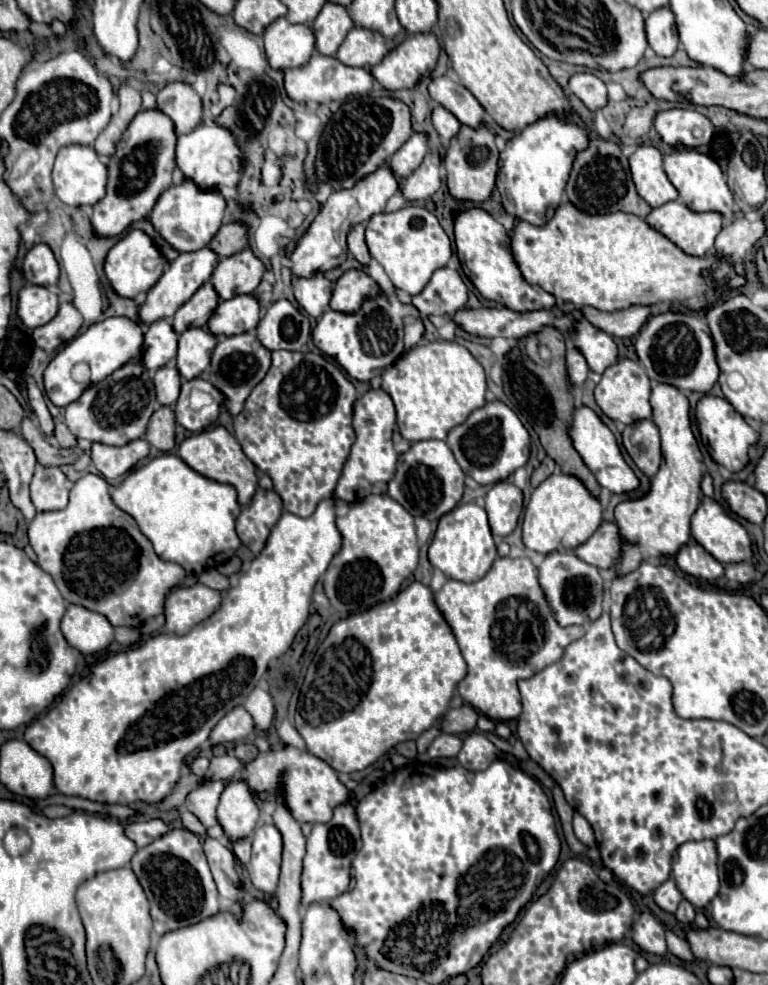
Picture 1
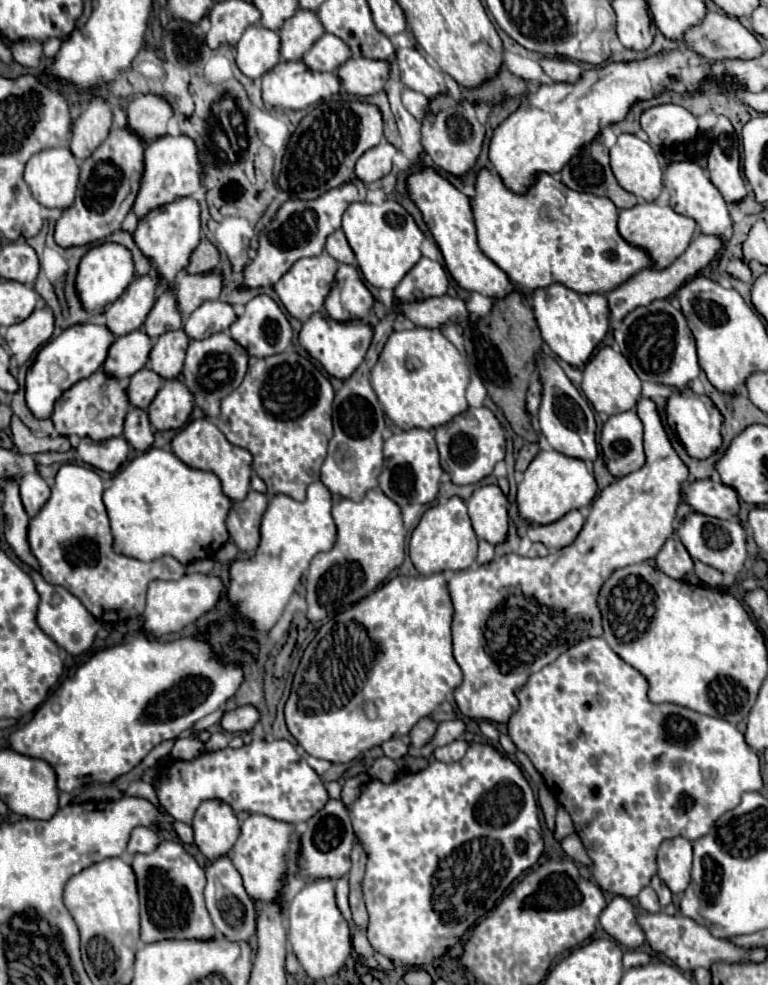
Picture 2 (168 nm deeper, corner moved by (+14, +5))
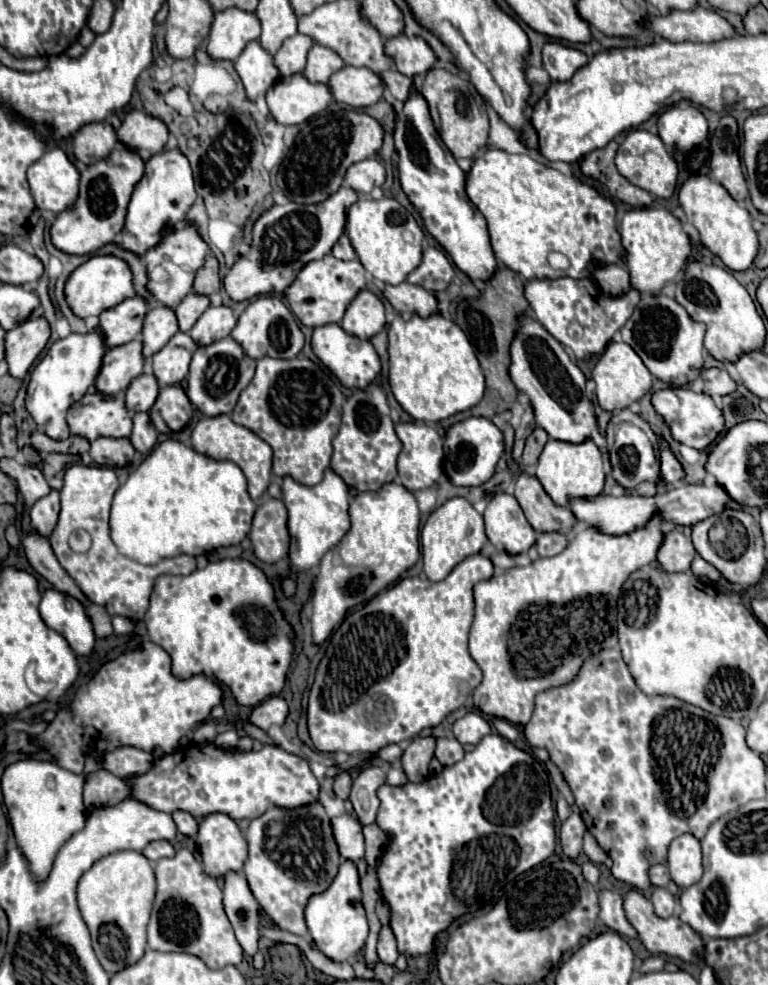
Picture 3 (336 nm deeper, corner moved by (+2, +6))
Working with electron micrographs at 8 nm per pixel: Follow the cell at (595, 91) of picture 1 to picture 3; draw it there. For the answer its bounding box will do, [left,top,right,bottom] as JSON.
[542,42,588,82]

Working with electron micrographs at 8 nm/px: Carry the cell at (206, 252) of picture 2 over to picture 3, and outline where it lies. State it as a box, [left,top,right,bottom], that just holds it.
[194,254,220,296]

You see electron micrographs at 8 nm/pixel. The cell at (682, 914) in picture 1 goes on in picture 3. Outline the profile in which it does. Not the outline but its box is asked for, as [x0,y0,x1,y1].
[648,864,670,886]

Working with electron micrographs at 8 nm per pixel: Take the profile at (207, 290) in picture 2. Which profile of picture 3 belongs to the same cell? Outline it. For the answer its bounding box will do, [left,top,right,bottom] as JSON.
[174,292,210,332]

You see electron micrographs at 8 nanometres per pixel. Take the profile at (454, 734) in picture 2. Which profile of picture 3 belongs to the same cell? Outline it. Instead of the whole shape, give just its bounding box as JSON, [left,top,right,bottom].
[454,712,490,744]

